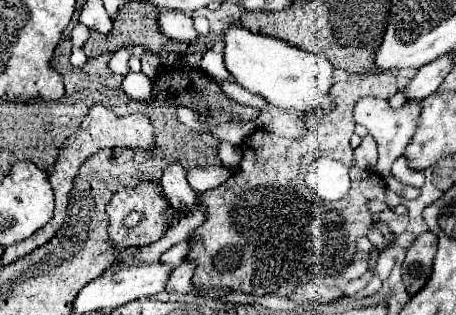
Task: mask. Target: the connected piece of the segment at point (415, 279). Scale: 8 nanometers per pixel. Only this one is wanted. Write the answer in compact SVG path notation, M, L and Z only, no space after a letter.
M433 232L417 236L413 246L409 248L407 258L403 262L403 282L411 296L417 294L431 278L435 254L437 254L437 236Z

